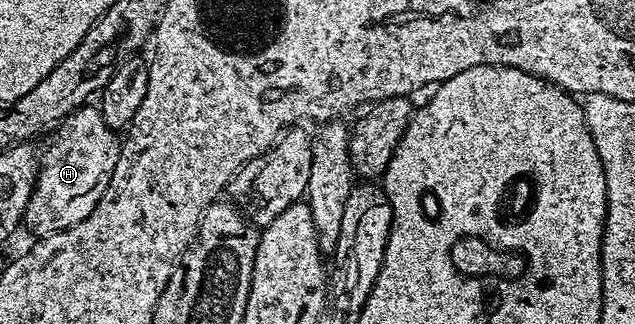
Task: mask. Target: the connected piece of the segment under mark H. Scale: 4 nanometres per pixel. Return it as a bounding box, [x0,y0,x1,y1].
[23,105,122,237]

